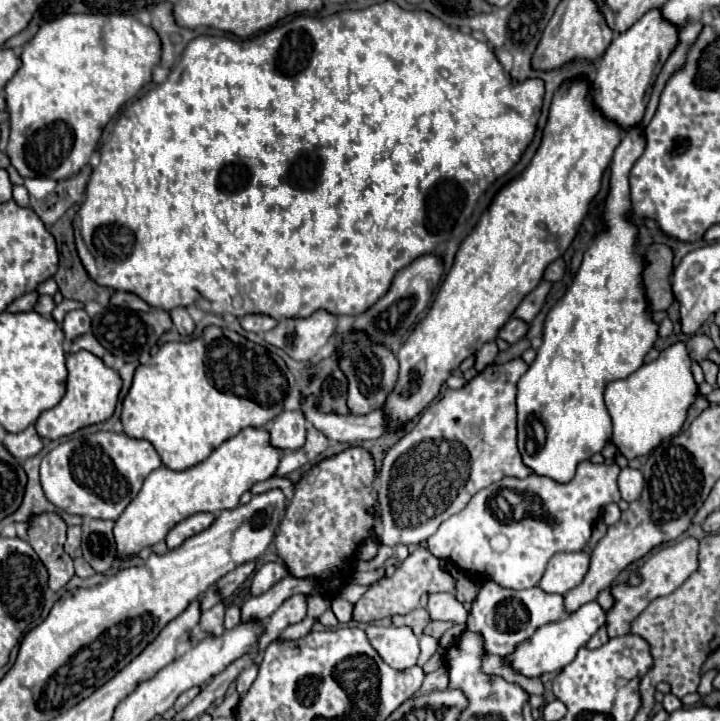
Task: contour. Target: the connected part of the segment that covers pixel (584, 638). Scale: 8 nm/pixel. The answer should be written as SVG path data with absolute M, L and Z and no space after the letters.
M589 602L581 606L577 612L567 614L563 620L539 628L529 640L517 644L515 652L505 656L505 664L511 666L517 674L523 674L527 678L539 678L543 674L557 672L573 660L573 656L577 654L577 648L589 642L589 638L597 632L597 628L605 624L605 618L607 618L607 612L597 602Z

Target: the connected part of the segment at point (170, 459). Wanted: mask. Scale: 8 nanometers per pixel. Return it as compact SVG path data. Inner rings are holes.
M209 326L205 328L203 336L201 338L195 338L191 342L167 342L159 348L159 352L155 356L151 356L151 360L143 366L139 366L135 370L135 378L133 378L133 386L123 402L123 414L121 414L121 422L123 422L123 432L129 436L129 438L137 438L137 440L149 440L153 444L153 448L157 450L157 454L161 456L163 464L171 470L189 470L193 466L197 466L199 462L203 462L217 446L221 446L225 440L233 438L235 434L239 434L243 428L251 426L251 428L263 428L267 426L275 416L281 414L283 410L283 400L285 396L289 394L289 372L287 372L287 366L283 362L283 358L271 350L267 350L265 346L259 346L255 342L249 342L247 338L239 336L237 332L233 330L227 330L227 328L217 328L217 326Z

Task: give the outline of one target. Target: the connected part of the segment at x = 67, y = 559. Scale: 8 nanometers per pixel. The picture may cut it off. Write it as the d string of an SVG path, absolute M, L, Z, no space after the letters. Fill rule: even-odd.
M41 512L33 514L27 524L27 542L35 544L35 552L49 572L49 588L57 592L75 576L73 558L63 550L67 522L57 512Z

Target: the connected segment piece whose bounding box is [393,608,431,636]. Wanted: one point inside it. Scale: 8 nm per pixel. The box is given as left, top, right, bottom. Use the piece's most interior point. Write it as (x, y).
(417, 620)

